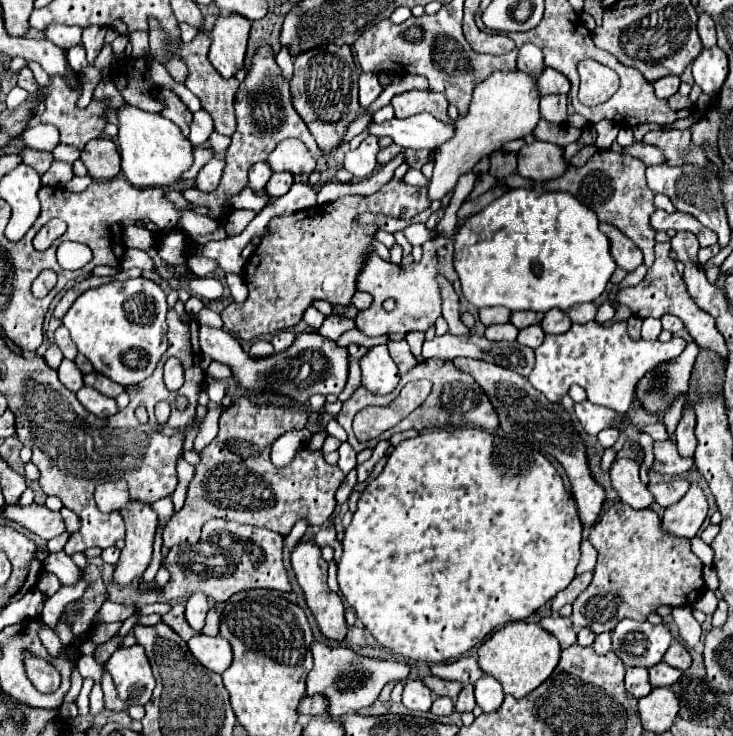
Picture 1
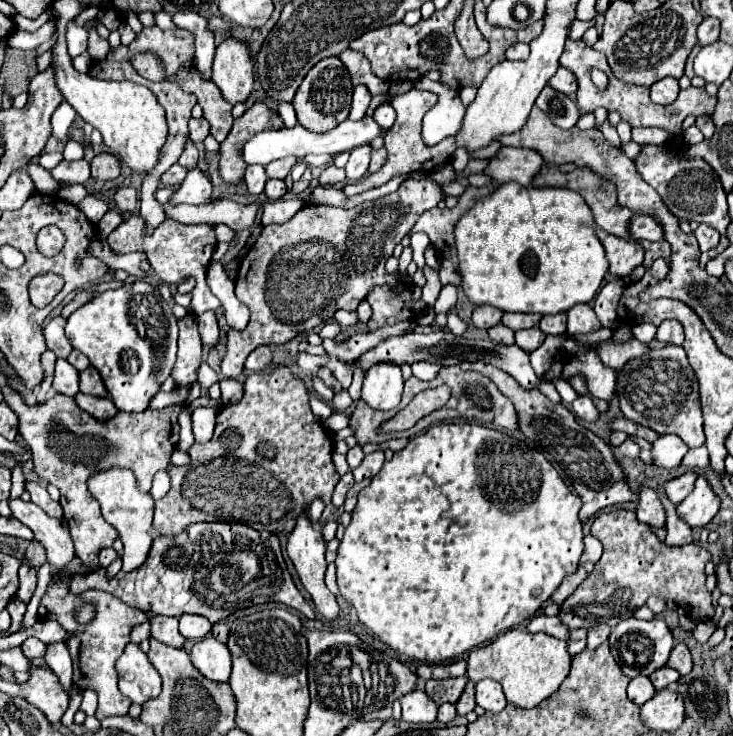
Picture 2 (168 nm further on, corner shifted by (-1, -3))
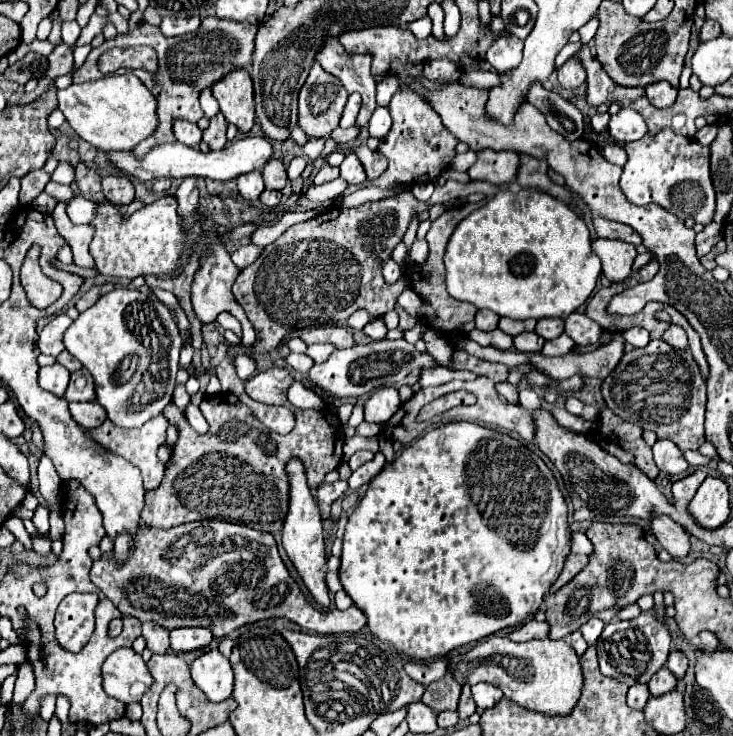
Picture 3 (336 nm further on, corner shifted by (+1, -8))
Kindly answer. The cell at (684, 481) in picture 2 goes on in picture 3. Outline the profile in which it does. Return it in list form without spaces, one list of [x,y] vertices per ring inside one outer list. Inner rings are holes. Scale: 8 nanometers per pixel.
[[[695,470],[693,474],[685,476],[683,480],[677,480],[673,484],[673,498],[679,500],[679,502],[689,502],[695,496],[697,488],[701,486],[701,482],[705,478],[707,478],[707,472],[705,470]]]

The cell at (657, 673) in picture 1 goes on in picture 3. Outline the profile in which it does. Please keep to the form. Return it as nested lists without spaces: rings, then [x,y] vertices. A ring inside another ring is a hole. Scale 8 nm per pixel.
[[[661,668],[661,670],[649,680],[647,686],[649,686],[651,696],[661,696],[661,694],[673,690],[675,684],[677,684],[677,678],[675,678],[667,668]]]

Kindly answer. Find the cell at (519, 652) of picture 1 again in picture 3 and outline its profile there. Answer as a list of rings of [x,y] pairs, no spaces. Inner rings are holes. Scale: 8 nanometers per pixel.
[[[489,636],[471,650],[453,654],[449,658],[449,672],[459,684],[473,686],[477,682],[491,682],[499,686],[503,694],[513,702],[545,716],[569,716],[583,688],[583,670],[579,656],[565,640],[551,638],[511,642],[505,636]]]

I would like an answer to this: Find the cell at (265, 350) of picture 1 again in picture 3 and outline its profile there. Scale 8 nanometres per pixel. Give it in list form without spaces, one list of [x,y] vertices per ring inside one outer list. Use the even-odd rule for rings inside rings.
[[[245,354],[233,356],[233,366],[235,366],[237,376],[239,376],[241,380],[251,378],[251,376],[253,376],[253,372],[255,372],[255,362],[253,362],[249,356],[245,356]]]

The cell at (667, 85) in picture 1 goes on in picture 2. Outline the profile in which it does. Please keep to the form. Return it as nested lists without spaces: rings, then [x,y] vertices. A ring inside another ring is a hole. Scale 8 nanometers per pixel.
[[[665,77],[651,85],[651,101],[659,105],[669,105],[679,95],[679,83],[673,77]]]

